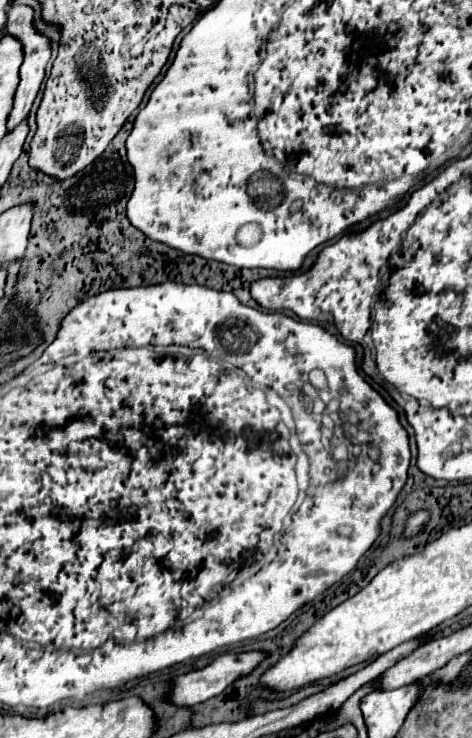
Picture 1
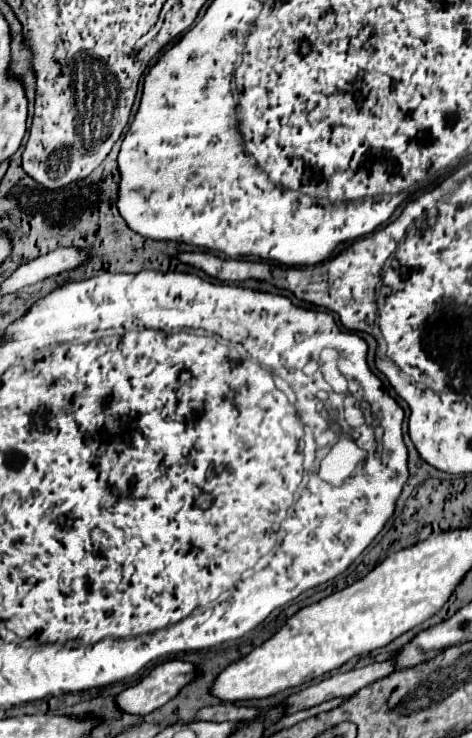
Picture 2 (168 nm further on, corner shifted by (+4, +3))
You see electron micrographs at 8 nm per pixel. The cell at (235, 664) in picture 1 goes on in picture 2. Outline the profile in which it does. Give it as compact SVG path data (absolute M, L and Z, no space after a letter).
M172 660L156 666L142 682L120 692L114 702L126 714L144 716L172 700L196 676L196 668L188 662Z

